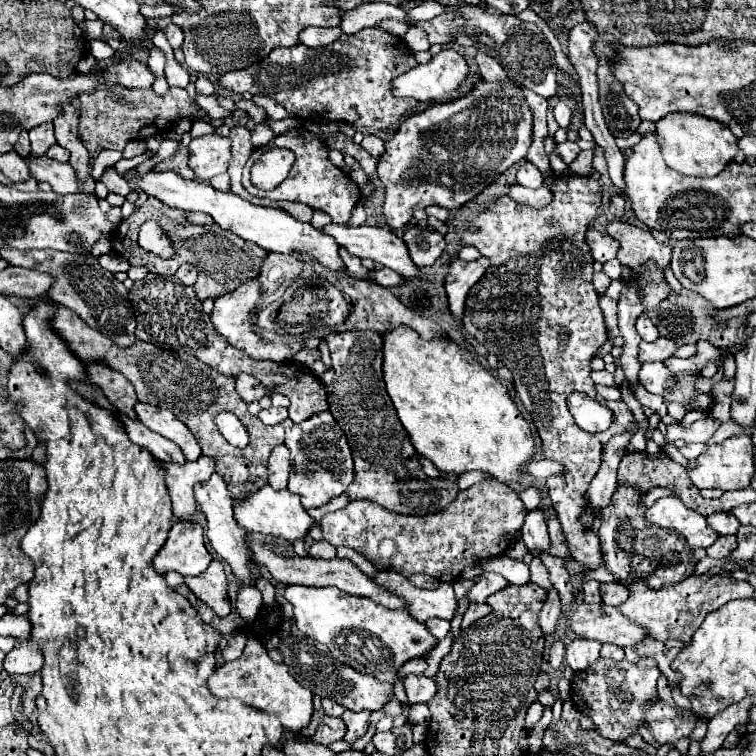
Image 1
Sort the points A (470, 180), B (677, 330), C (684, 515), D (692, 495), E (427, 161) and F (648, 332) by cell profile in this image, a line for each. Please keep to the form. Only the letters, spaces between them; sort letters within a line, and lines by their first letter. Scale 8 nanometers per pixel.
A E
B
C
D
F

